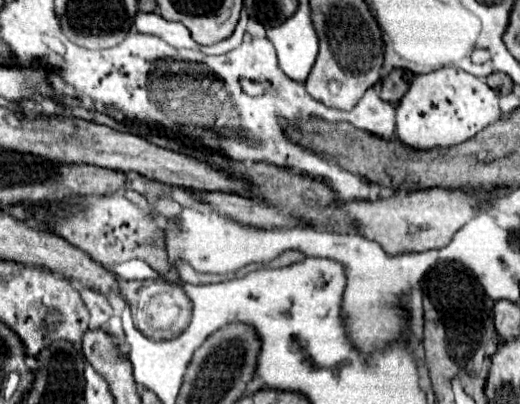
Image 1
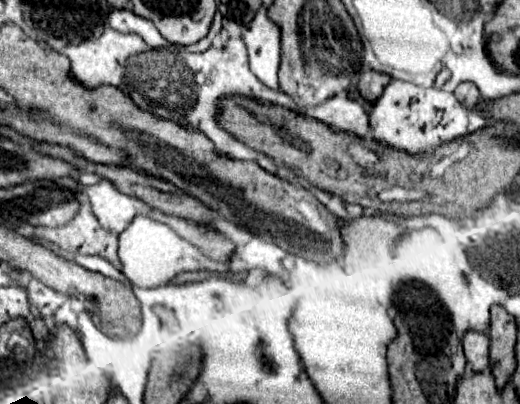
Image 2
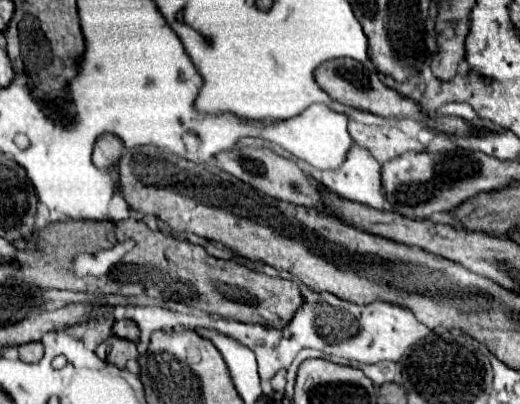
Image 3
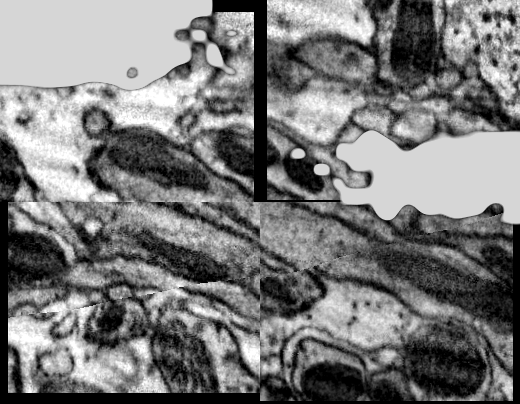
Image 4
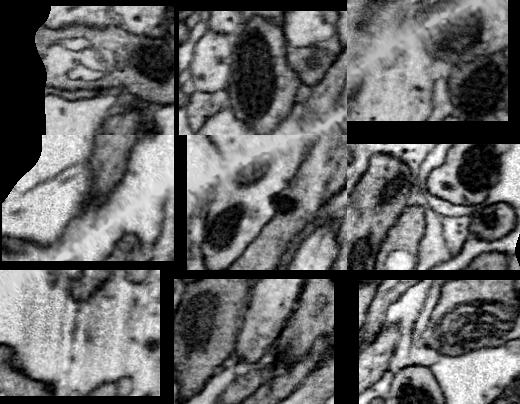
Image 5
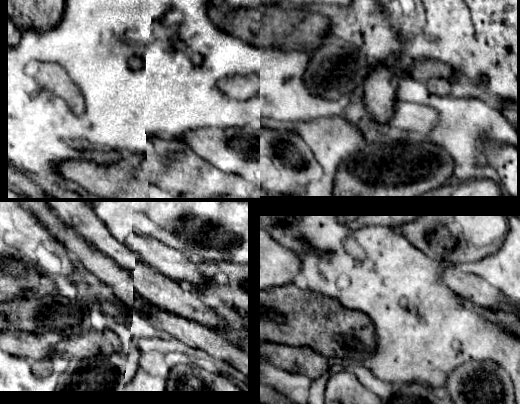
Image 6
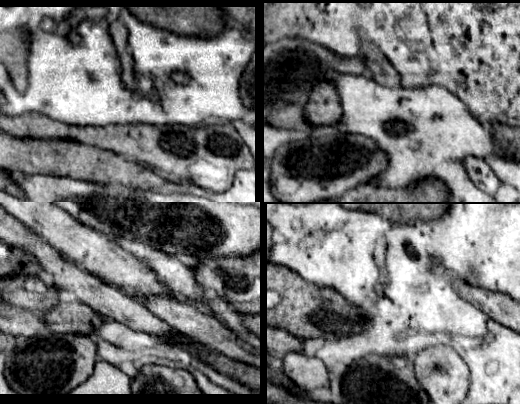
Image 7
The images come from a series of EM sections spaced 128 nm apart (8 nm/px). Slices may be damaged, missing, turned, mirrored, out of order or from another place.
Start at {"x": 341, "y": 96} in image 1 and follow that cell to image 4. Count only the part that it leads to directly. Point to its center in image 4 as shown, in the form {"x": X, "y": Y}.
{"x": 200, "y": 358}

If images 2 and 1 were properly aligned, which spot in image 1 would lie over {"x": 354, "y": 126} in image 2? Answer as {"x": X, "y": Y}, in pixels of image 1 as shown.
{"x": 389, "y": 115}

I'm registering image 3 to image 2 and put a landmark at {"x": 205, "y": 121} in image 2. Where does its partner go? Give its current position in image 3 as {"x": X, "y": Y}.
{"x": 288, "y": 282}

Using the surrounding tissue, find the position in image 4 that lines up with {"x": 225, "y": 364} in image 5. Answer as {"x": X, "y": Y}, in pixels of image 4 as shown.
{"x": 95, "y": 185}

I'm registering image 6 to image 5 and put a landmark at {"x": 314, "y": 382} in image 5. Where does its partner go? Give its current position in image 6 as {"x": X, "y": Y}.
{"x": 113, "y": 295}

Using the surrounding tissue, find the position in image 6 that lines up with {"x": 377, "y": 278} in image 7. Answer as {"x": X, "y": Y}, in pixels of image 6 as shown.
{"x": 421, "y": 306}

